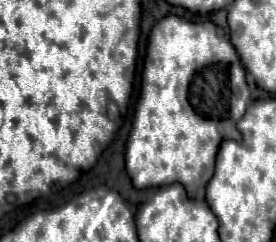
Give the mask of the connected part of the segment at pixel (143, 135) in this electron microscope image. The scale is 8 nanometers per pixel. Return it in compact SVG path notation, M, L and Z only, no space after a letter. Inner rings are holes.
M166 16L162 18L150 32L150 38L148 38L148 48L146 48L146 60L144 60L144 70L142 70L142 90L140 90L140 100L138 100L138 108L134 112L134 122L132 122L132 130L130 130L130 136L128 136L128 142L126 142L126 172L132 180L132 186L136 190L144 190L144 188L160 188L160 186L168 186L168 184L182 184L186 188L186 194L188 198L196 198L198 196L198 188L202 190L208 180L212 178L214 174L214 158L216 158L216 152L218 152L218 146L222 140L226 138L234 138L238 136L234 124L244 116L244 110L248 106L248 98L250 98L250 92L248 92L248 84L246 84L246 72L240 64L240 58L238 54L234 52L230 40L226 38L220 38L218 32L216 32L216 26L212 22L192 22L192 20L186 20L186 18L180 18L180 16Z

